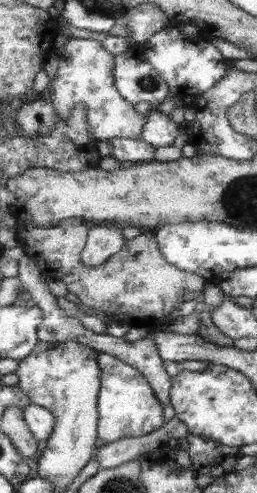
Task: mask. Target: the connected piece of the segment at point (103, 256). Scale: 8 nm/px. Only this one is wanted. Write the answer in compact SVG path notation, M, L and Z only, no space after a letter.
M103 223L89 231L89 239L83 248L80 259L85 266L97 267L110 261L110 258L126 246L122 227L113 227L113 223Z

